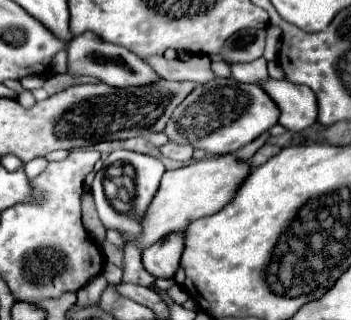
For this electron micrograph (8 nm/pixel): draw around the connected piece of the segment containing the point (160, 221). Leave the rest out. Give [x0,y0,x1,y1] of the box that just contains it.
[124,155,250,249]

